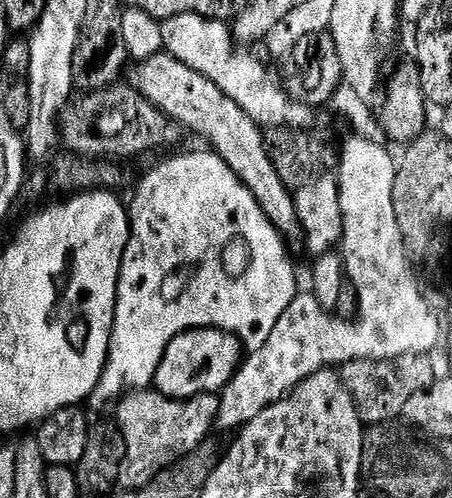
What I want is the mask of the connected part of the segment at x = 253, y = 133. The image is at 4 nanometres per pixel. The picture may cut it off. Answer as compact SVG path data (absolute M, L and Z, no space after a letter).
M166 52L153 56L134 67L133 85L161 112L165 112L174 122L178 122L184 131L196 134L208 142L214 154L221 156L229 168L243 181L245 188L253 192L261 212L269 216L273 228L292 251L304 249L301 220L297 220L297 208L293 191L277 176L273 168L271 152L267 148L264 131L233 100L201 72L194 71L189 65L175 59Z

